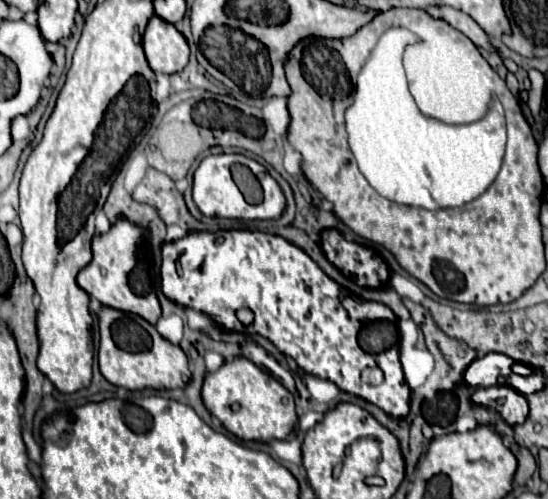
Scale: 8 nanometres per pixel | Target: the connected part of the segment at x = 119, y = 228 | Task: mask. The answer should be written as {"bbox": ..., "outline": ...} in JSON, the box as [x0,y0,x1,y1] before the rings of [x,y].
{"bbox":[79,215,161,325],"outline":[[[119,215],[119,219],[111,225],[111,229],[103,235],[95,235],[93,237],[93,259],[89,265],[85,265],[79,275],[79,287],[85,289],[91,297],[99,299],[99,303],[103,305],[111,305],[113,309],[123,309],[135,315],[141,315],[143,319],[151,321],[151,325],[157,323],[159,315],[161,315],[161,305],[155,293],[149,295],[135,295],[129,287],[129,273],[137,263],[135,257],[135,243],[139,243],[139,237],[143,237],[145,229],[131,223],[129,219],[125,219],[123,215]]]}

